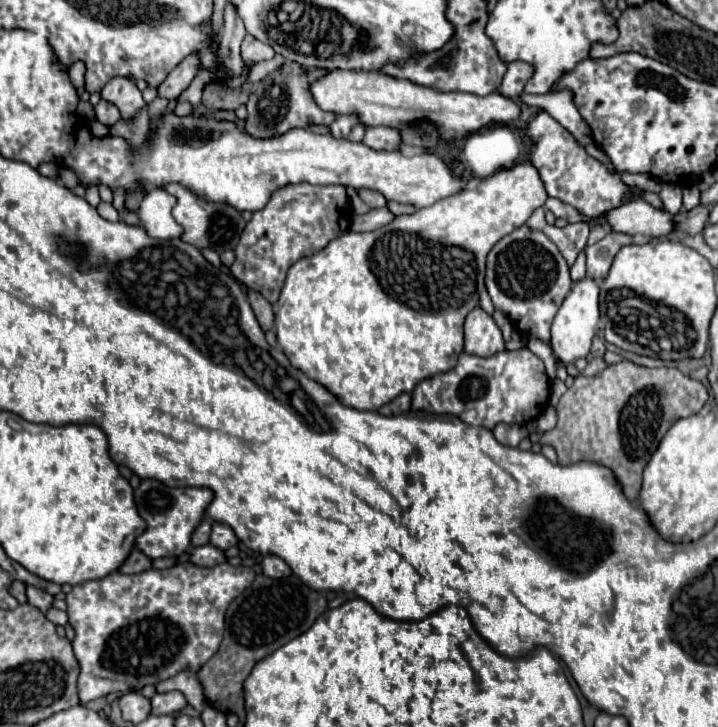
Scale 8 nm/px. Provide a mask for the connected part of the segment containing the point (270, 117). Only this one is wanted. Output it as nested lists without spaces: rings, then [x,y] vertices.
[[[285,62],[281,68],[277,68],[273,74],[267,74],[261,82],[255,84],[249,102],[247,102],[247,124],[245,132],[249,132],[255,138],[271,138],[279,136],[291,128],[307,128],[309,124],[331,124],[335,116],[331,112],[323,112],[313,96],[311,96],[311,84],[319,78],[323,78],[329,70],[321,68],[305,68],[297,62]]]

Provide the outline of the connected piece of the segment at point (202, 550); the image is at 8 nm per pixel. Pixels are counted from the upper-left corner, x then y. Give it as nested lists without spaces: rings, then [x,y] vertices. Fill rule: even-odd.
[[[205,544],[205,546],[199,546],[199,548],[191,550],[191,562],[197,564],[197,566],[217,566],[225,560],[227,560],[225,552],[217,550],[211,544]]]

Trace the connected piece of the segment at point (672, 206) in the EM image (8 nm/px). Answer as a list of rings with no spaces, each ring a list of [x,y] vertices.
[[[665,182],[665,184],[661,186],[659,196],[661,196],[667,212],[675,214],[675,212],[681,210],[681,188],[679,188],[677,184],[667,184],[667,182]]]

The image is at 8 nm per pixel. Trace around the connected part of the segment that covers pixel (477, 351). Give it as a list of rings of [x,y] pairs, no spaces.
[[[479,306],[469,312],[465,320],[465,352],[473,356],[493,356],[505,350],[505,340],[495,320]]]

